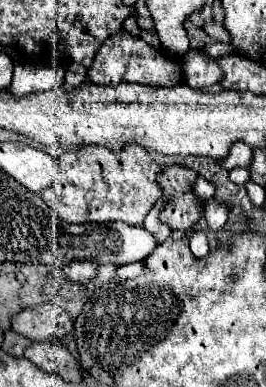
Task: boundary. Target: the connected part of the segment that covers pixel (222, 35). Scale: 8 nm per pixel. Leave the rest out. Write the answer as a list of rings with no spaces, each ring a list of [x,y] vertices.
[[[209,21],[209,23],[205,23],[203,25],[203,31],[209,35],[209,37],[213,37],[213,39],[217,39],[217,41],[227,41],[227,31],[223,29],[223,25],[221,23],[215,23],[215,21]]]

